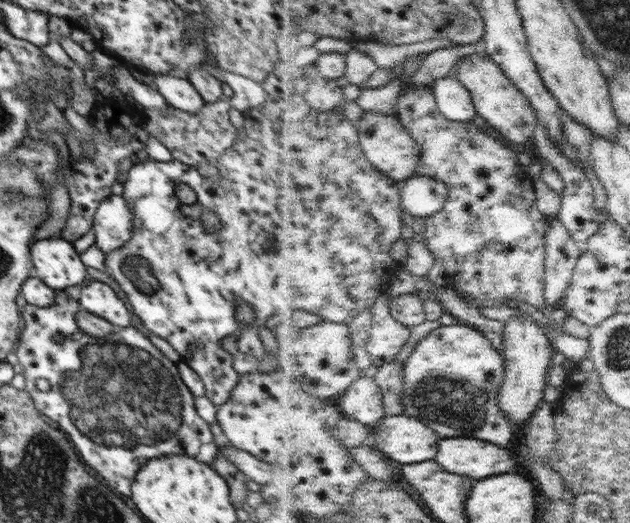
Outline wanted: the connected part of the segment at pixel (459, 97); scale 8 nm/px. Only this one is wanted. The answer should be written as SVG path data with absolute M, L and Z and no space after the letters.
M455 74L438 79L433 89L445 117L471 124L471 119L479 114L472 91Z

